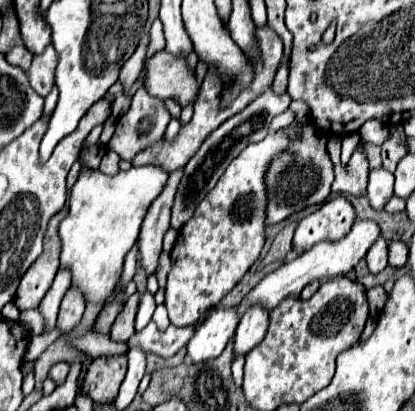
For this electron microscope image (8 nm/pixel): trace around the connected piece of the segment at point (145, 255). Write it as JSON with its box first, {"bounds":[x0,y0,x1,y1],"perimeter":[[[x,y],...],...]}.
{"bounds":[140,169,182,273],"perimeter":[[[182,169],[172,171],[168,175],[166,187],[162,193],[152,201],[148,207],[148,213],[144,217],[142,229],[140,229],[140,259],[146,269],[146,273],[154,273],[158,265],[158,255],[162,251],[162,237],[166,229],[170,227],[170,211],[174,205],[174,197],[178,191],[178,183],[182,179]]]}

